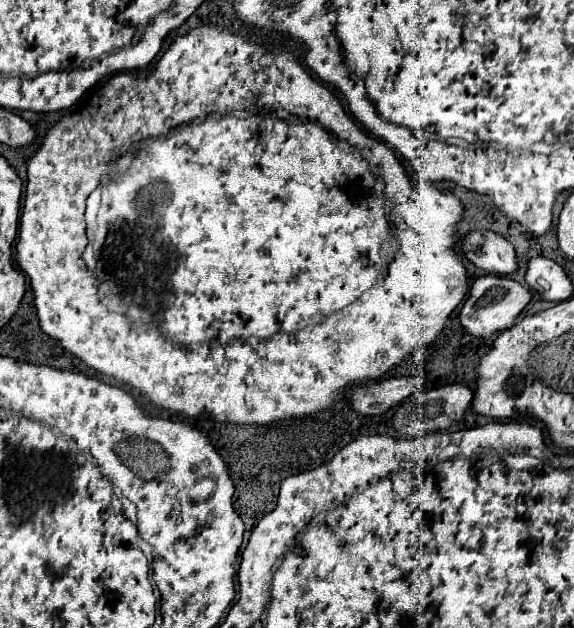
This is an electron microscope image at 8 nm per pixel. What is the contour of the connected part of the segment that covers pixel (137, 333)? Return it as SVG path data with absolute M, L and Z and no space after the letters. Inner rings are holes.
M200 26L200 28L194 28L194 30L190 30L190 32L188 32L188 34L186 34L186 36L182 36L182 38L176 38L176 40L174 40L174 42L172 42L172 46L170 46L170 48L168 48L168 52L166 52L166 54L164 54L164 56L162 56L162 58L160 58L160 60L158 60L158 64L156 64L156 68L154 68L154 70L152 70L152 72L140 72L140 74L132 74L132 72L122 72L122 74L116 74L116 76L112 76L112 78L110 78L110 80L108 80L108 82L106 82L106 84L104 84L104 86L102 86L102 90L100 90L100 94L98 94L98 96L96 96L96 100L94 100L94 102L90 102L90 104L88 104L88 112L96 112L96 114L98 114L98 116L90 116L90 118L88 118L88 120L86 120L86 122L88 122L88 124L82 124L82 120L84 120L84 112L86 112L86 110L80 110L80 112L74 112L74 114L72 114L72 116L66 116L66 118L64 118L64 120L62 120L62 122L58 122L58 124L54 124L54 126L52 126L52 128L50 128L50 130L48 130L48 134L46 134L46 138L44 138L44 142L42 142L42 146L40 146L40 148L38 148L38 152L36 152L36 154L34 154L34 156L32 156L32 158L30 158L30 160L28 160L28 186L26 186L26 200L24 200L24 208L22 208L22 212L24 212L24 216L20 216L20 232L18 232L18 244L16 244L16 258L18 258L18 264L20 264L20 268L22 268L22 270L24 270L24 272L26 272L26 274L28 274L28 276L30 276L30 284L32 284L32 290L34 290L34 304L36 304L36 310L38 310L38 320L40 320L40 328L42 328L42 330L44 330L44 332L46 332L46 334L48 334L48 336L50 336L50 338L54 338L54 340L58 340L58 342L60 342L60 344L62 344L62 348L66 348L66 350L70 350L70 352L72 352L72 354L74 354L74 356L78 356L78 358L80 358L80 360L82 360L82 362L86 362L86 364L88 364L88 366L90 366L90 368L94 368L94 370L98 370L98 372L102 372L102 374L108 374L108 376L114 376L114 378L116 378L116 380L120 380L120 382L124 382L124 384L128 384L128 386L132 386L132 388L138 388L138 390L140 390L140 392L142 392L142 394L144 394L144 396L146 396L146 398L148 398L148 402L150 402L150 404L152 404L152 406L158 406L158 408L164 408L164 410L168 410L168 412L172 412L172 414L182 414L182 416L190 416L190 418L200 418L200 416L208 416L208 418L212 418L212 420L216 420L216 422L234 422L234 424L272 424L272 422L276 422L276 420L284 420L284 418L300 418L300 416L306 416L306 414L312 414L312 412L318 412L318 410L326 410L326 408L330 408L330 406L332 406L332 404L334 404L334 402L338 402L338 400L340 400L340 398L344 398L344 396L346 396L346 392L348 392L348 390L350 390L350 388L352 388L352 386L354 386L354 384L362 384L362 382L366 382L366 380L370 380L370 378L372 378L372 380L378 380L378 378L380 378L380 376L382 376L382 374L384 374L384 372L388 372L388 370L390 370L390 368L392 368L392 366L396 366L396 364L400 364L400 360L402 360L402 358L404 358L404 356L408 356L408 354L410 354L410 352L412 352L412 350L414 350L414 348L418 348L418 346L420 346L420 344L430 344L430 342L434 342L434 340L436 340L436 336L438 336L438 334L440 334L440 332L442 332L442 328L444 328L444 324L446 324L446 318L448 318L448 316L450 316L450 312L452 312L452 310L454 310L454 308L456 308L456 306L458 306L458 304L460 304L460 302L462 302L462 298L464 298L464 294L466 294L466 292L468 292L468 278L466 278L466 268L464 268L464 266L462 266L462 262L460 262L460 258L459 258L459 254L458 254L458 251L457 251L457 250L455 250L455 248L457 248L457 246L456 246L456 245L457 245L457 243L458 243L458 242L462 242L462 240L463 240L463 239L464 239L464 236L466 236L466 234L460 234L460 228L458 228L458 226L460 226L460 218L462 218L462 212L464 212L464 208L462 208L462 204L460 204L460 202L458 202L458 200L456 200L456 196L454 196L454 194L452 194L452 191L450 191L450 190L448 190L448 189L446 189L446 190L445 190L445 189L444 189L444 188L443 188L443 186L438 186L438 182L427 182L427 186L425 186L425 192L419 192L419 191L420 191L420 190L418 190L418 189L417 189L417 187L415 187L415 186L413 186L413 184L412 184L412 182L411 182L411 179L410 179L410 177L409 177L409 176L408 176L408 175L405 175L405 174L407 174L407 172L406 172L406 170L405 170L405 168L404 168L404 166L403 166L403 165L402 165L402 168L398 168L398 180L392 180L392 182L390 182L390 180L388 180L388 182L384 182L384 180L382 180L382 178L380 178L380 176L378 176L378 172L376 172L376 168L374 168L374 166L372 166L372 164L370 164L370 160L368 160L368 152L370 152L370 154L372 154L372 156L374 156L374 158L376 158L376 160L378 160L378 162L376 162L376 166L380 166L380 162L386 162L386 160L380 160L380 156L382 156L382 158L388 158L388 156L390 156L390 148L388 148L388 146L378 146L378 142L376 142L376 140L374 140L374 138L372 138L372 136L370 136L370 134L366 134L366 132L364 132L364 130L362 130L362 128L360 128L360 126L358 126L358 124L356 124L356 122L354 122L354 120L352 120L352 118L348 118L348 116L346 116L346 112L344 112L344 108L342 108L342 104L340 104L340 100L338 100L338 98L336 98L336 96L334 96L334 94L332 94L332 92L330 92L330 90L328 90L328 88L326 88L326 86L324 86L324 84L320 84L320 82L316 82L316 80L314 80L314 78L312 78L312 76L310 76L310 74L308 74L308 70L306 70L306 68L304 68L304 66L302 66L302 64L300 64L300 62L298 62L298 60L296 60L296 56L294 56L294 54L292 54L292 52L290 52L290 50L268 50L268 48L266 48L266 46L262 46L262 44L256 44L256 40L250 40L250 38L254 38L254 36L238 36L238 34L232 34L232 32L230 32L230 30L226 30L226 28L220 28L220 26ZM134 142L142 142L142 144L140 144L140 146L138 146L138 148L136 148L136 150L130 150L130 152L128 152L128 154L132 154L132 156L130 156L130 158L132 158L132 162L130 162L130 164L128 164L128 168L120 168L120 170L118 170L118 174L116 174L116 176L114 176L114 172L116 172L116 166L112 166L112 162L116 162L116 160L118 160L118 158L120 158L120 156L124 156L124 152L126 152L126 150L128 150L128 148L130 148L130 146L132 146L132 144L134 144ZM102 176L114 176L114 180L108 180L108 182L106 182L106 184L104 184L104 186L102 186L102 206L100 206L100 212L98 212L98 230L96 230L96 242L94 242L94 252L96 252L96 256L98 256L98 258L100 258L100 254L102 254L102 258L104 258L104 274L106 274L106 276L97 276L97 274L96 274L96 278L95 278L95 274L92 274L92 272L90 272L90 270L88 270L88 266L86 266L86 264L84 264L84 260L82 260L82 258L80 258L80 256L82 256L82 252L84 252L84 248L86 248L86 244L88 244L88 238L86 238L86 220L84 220L84 210L86 210L86 198L88 198L88 196L90 196L90 194L92 194L92 192L94 192L94 190L96 190L96 188L98 188L98 186L100 186L100 184L102 184Z

